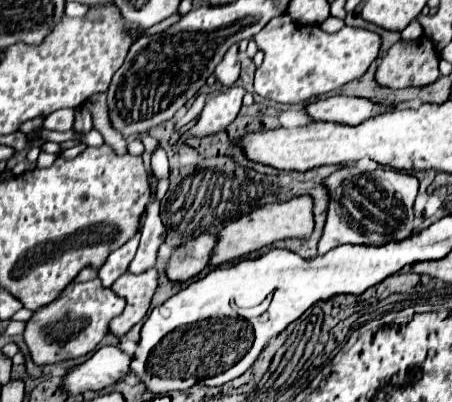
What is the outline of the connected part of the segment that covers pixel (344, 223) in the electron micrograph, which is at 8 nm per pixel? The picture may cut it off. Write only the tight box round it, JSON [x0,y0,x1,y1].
[318,166,418,254]

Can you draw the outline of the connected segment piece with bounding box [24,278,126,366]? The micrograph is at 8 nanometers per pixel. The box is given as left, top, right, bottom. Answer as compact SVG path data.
M100 278L88 282L76 282L72 292L64 298L54 300L48 308L32 314L26 324L24 340L28 344L30 356L36 364L52 364L68 358L80 358L92 352L100 340L108 334L108 322L124 310L126 302L112 288L104 288Z

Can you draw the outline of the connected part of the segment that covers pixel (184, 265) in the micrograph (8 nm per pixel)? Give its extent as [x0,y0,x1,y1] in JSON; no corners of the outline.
[166,234,218,282]

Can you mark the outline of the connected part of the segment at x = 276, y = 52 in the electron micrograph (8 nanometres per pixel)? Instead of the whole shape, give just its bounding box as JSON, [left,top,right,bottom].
[256,14,382,104]

